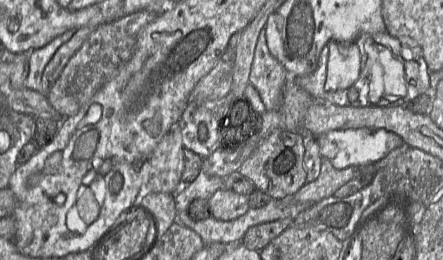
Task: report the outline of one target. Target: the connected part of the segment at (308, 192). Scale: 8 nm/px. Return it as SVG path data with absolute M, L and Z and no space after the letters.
M322 158L319 176L312 182L307 182L293 198L301 204L314 204L327 197L334 196L335 192L345 183L353 179L361 167L347 167L336 169L331 162Z

